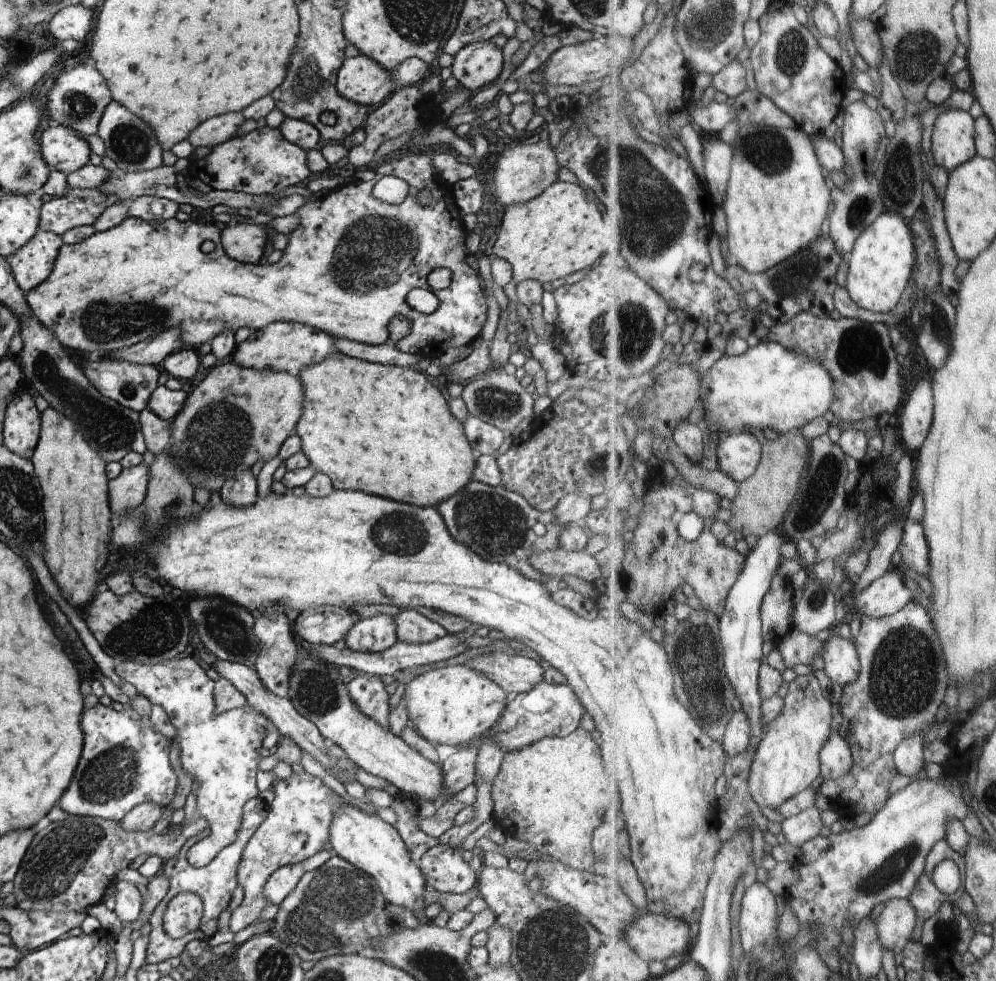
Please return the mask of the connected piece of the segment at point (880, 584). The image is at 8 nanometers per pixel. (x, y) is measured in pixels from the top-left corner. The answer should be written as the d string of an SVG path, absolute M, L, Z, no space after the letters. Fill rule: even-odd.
M892 570L855 598L856 606L862 616L886 618L905 610L914 601L912 591L906 580Z

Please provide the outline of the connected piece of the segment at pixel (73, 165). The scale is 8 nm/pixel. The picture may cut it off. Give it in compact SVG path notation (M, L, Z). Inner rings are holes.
M68 126L44 130L39 141L42 157L49 168L73 173L90 163L91 147L84 136Z

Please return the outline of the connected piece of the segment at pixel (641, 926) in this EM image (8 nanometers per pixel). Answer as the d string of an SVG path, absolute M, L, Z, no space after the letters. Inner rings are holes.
M650 913L635 923L624 935L635 949L641 949L648 962L668 960L668 958L683 955L686 959L694 949L695 940L692 940L692 926L685 919Z

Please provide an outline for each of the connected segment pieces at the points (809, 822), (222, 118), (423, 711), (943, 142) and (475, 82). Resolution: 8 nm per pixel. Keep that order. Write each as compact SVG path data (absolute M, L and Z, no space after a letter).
M810 808L802 814L785 819L783 824L783 832L788 842L804 847L808 842L820 837L824 830L824 818L822 818L822 810L820 808Z
M241 112L217 115L194 128L186 139L194 150L200 147L214 148L237 136L244 122Z
M464 665L430 670L406 688L406 711L416 732L433 745L468 746L478 742L501 718L509 697L485 675Z
M950 109L942 113L936 122L933 144L937 163L950 172L956 171L960 166L966 165L979 156L977 119L972 116L972 112L966 110Z
M479 41L464 46L451 67L460 86L475 94L496 81L503 66L503 50L490 41Z

